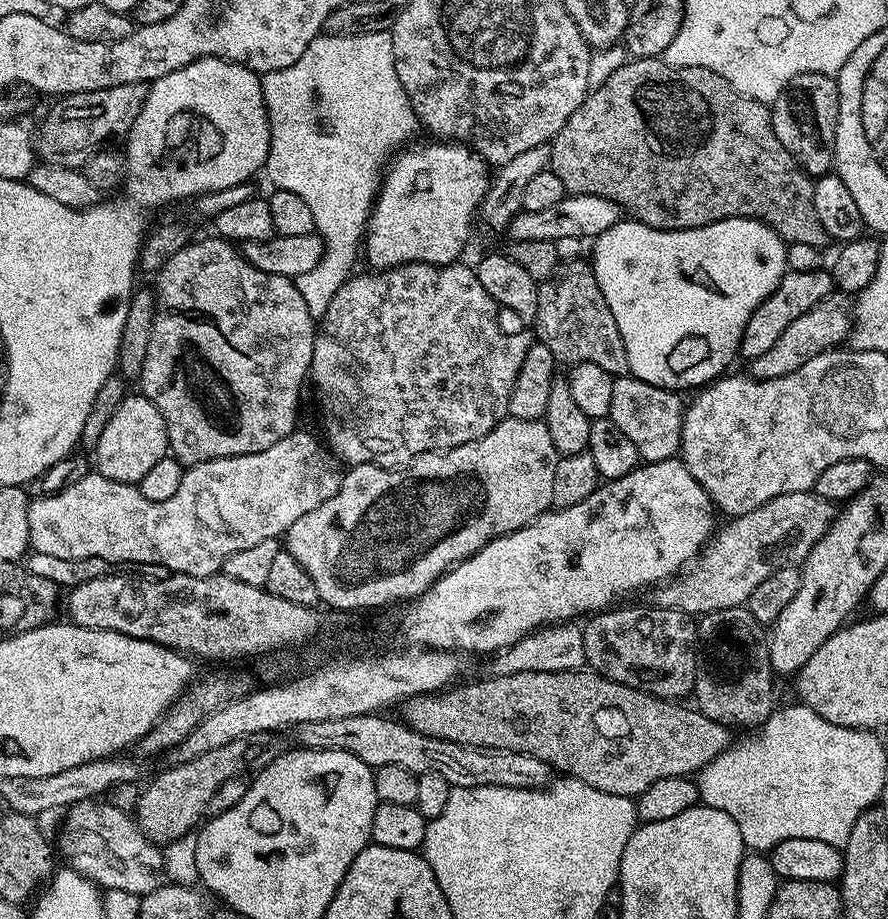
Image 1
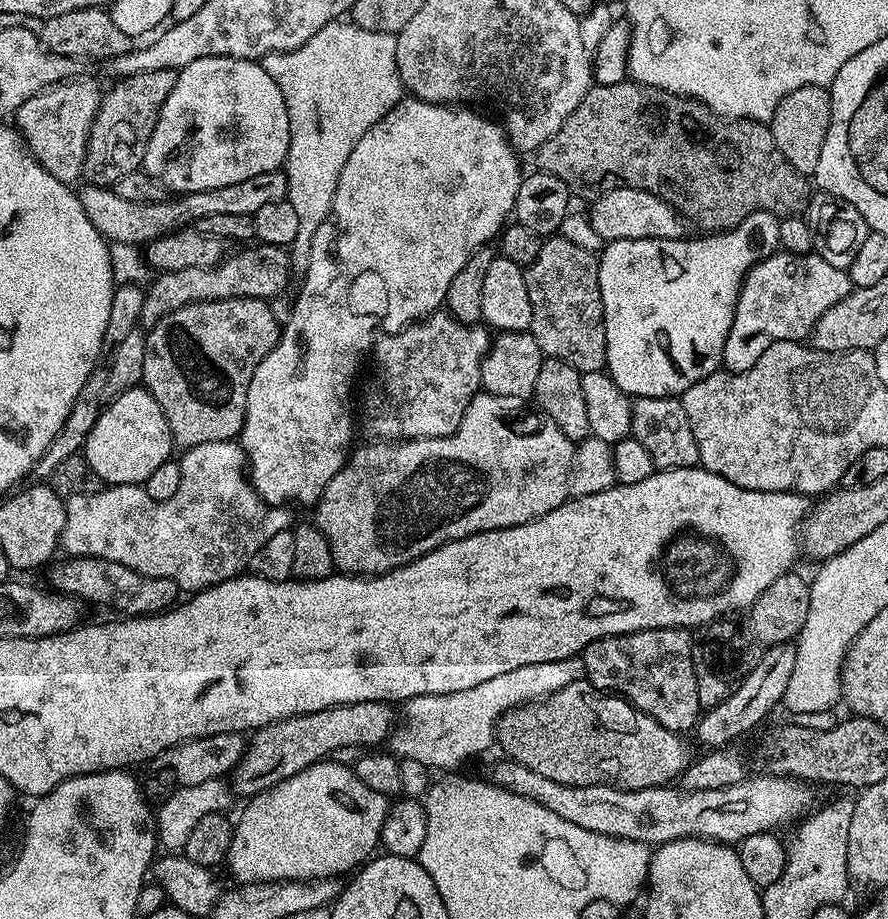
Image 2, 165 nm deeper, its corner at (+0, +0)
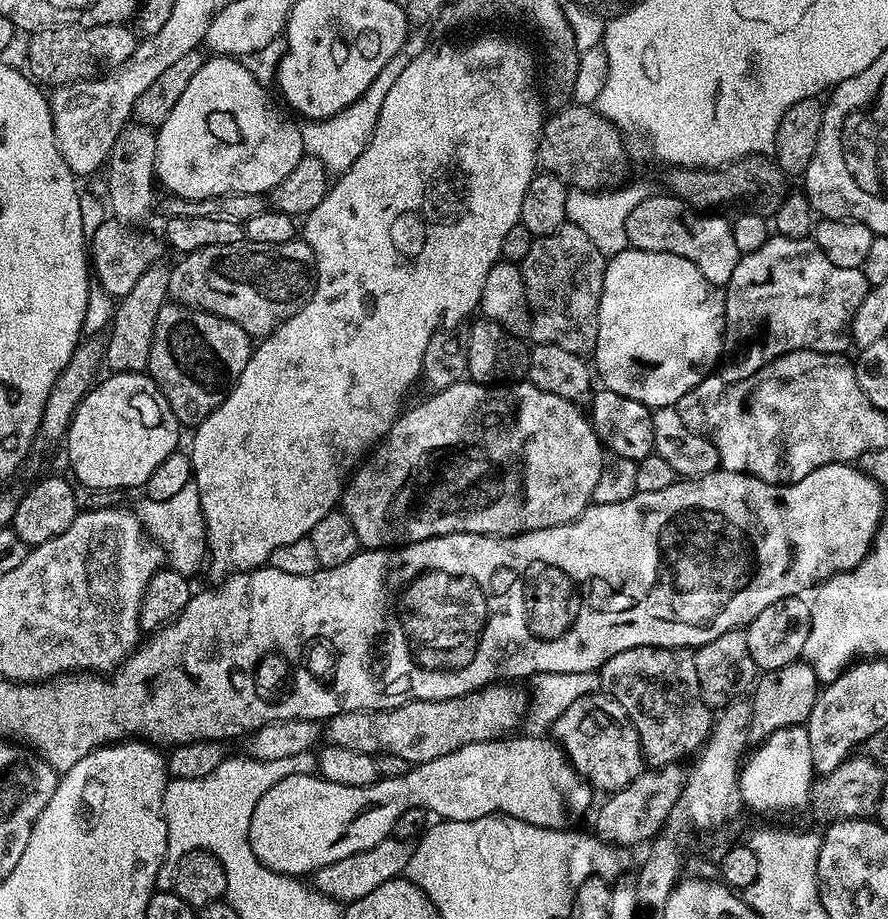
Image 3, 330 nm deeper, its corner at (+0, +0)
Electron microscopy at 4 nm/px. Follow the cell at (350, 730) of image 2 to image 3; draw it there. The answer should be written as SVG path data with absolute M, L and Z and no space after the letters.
M497 682L458 698L409 700L407 704L377 712L340 712L329 718L322 736L329 744L362 750L371 756L390 754L406 758L409 766L434 762L434 758L442 758L450 750L513 735L530 711L529 693L516 687L520 686Z

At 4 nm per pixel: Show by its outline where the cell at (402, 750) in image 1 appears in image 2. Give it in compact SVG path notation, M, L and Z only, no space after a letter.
M500 758L492 768L490 780L497 788L530 798L530 802L538 802L538 806L546 806L546 810L558 814L558 818L566 818L566 822L582 826L582 830L594 830L649 846L659 846L687 836L736 846L750 834L780 830L776 828L791 820L799 821L803 810L813 807L812 792L808 789L811 787L805 781L794 780L790 776L759 775L749 775L742 782L734 782L734 786L722 786L722 790L686 792L676 786L626 790L605 784L574 786L554 782L542 774L534 774L534 770L518 762Z

